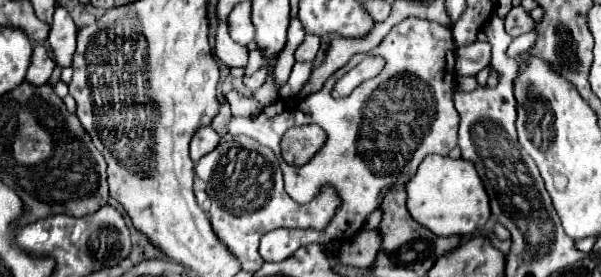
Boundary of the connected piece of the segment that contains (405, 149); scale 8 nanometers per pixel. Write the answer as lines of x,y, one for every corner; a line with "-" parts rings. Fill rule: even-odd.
408,17
402,23
398,23
396,27
392,27
392,31
382,39
382,43
378,47
374,47
368,55
382,55
386,65
384,69
374,77
364,81
362,85
358,85
348,97
342,99
334,99
330,93
334,89
334,83
348,73
360,57
350,59
342,69
338,69
318,93
312,93
310,97
304,99
280,99
268,107
264,107
264,111
258,117
230,117
226,129
230,135
248,135
252,139
256,139
262,145
268,145
280,165
282,165
282,173
284,173
284,185
286,185
286,193
296,201
296,203
308,203
312,197
316,197
318,189
324,183
330,183
334,187
338,187
340,197
342,197
342,207
336,213
336,217
332,219
332,223
322,229
274,229
270,233
266,233
260,241
260,253
264,261
282,261
286,257
290,257
296,249
308,245
308,243
328,243
328,241
346,241
350,237
354,237
354,233
358,233
362,229
364,217
368,213
372,213
384,193
392,187
392,183
406,183
418,169
418,165
422,163
422,159
430,153
438,153
438,155
448,155
454,147
456,147
456,131
458,131
458,113
454,109
452,103
452,95
456,89
456,73
454,73
454,53
456,53
456,45
454,45
454,37
450,27
436,23
436,21
426,21
426,19
418,19
418,17
-
298,125
320,125
328,139
326,145
314,155
312,161
308,161
302,167
294,167
288,165
282,155
280,155
280,139
282,135
290,129
290,127
298,127

